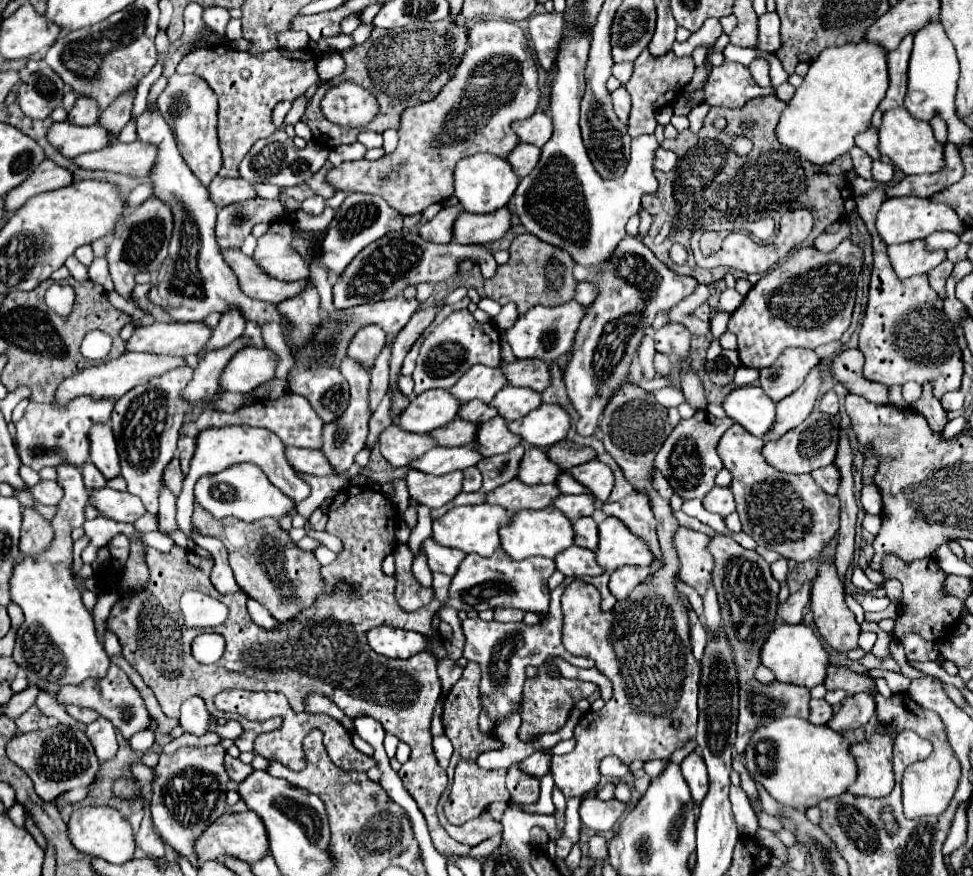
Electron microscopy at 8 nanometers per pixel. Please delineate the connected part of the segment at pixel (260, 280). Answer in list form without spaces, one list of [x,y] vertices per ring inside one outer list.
[[[223,251],[225,261],[229,263],[229,267],[233,267],[237,279],[239,279],[239,287],[245,295],[249,295],[251,299],[259,299],[259,301],[269,301],[269,303],[281,303],[285,299],[297,297],[301,295],[307,287],[311,287],[309,279],[301,279],[301,281],[279,281],[275,277],[271,277],[269,273],[265,273],[261,269],[261,265],[243,255],[241,251]]]

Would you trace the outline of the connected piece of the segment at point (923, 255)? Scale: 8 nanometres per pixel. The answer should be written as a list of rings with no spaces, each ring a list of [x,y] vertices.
[[[925,241],[889,245],[887,253],[889,253],[889,259],[893,263],[895,273],[901,279],[927,273],[929,269],[933,269],[935,265],[939,265],[947,257],[947,251],[943,251],[943,249],[927,251]]]

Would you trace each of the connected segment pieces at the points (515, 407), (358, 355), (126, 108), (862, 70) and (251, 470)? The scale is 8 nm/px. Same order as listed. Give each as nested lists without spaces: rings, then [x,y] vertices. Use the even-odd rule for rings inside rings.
[[[503,387],[491,401],[493,407],[499,409],[499,415],[507,421],[515,421],[525,417],[525,413],[537,409],[541,405],[541,395],[537,391],[529,391],[525,387]]]
[[[367,325],[367,327],[361,327],[349,347],[347,347],[347,355],[353,355],[355,359],[361,359],[361,363],[373,363],[373,359],[379,355],[381,347],[385,345],[385,331],[379,327],[379,325]]]
[[[125,91],[121,93],[103,113],[99,123],[109,129],[109,133],[113,137],[119,135],[119,131],[127,125],[127,121],[131,119],[131,109],[133,109],[133,99],[135,99],[135,91]]]
[[[861,41],[829,47],[811,63],[803,85],[787,103],[777,125],[777,139],[815,165],[831,163],[835,157],[851,151],[855,135],[869,129],[871,117],[883,101],[887,87],[887,49],[879,43]]]
[[[239,463],[229,467],[227,471],[215,473],[215,475],[205,475],[195,483],[195,501],[209,511],[215,519],[223,519],[223,517],[235,517],[241,521],[259,521],[265,517],[271,519],[281,519],[285,517],[289,511],[295,509],[295,503],[281,493],[267,477],[265,473],[251,463]]]

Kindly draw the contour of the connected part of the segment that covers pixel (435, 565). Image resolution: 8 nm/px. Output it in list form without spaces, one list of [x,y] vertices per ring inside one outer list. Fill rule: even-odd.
[[[433,537],[425,539],[421,543],[421,549],[427,553],[429,557],[429,567],[431,571],[441,571],[447,575],[455,575],[459,563],[463,561],[465,553],[457,551],[457,549],[449,549],[449,547],[441,547],[437,541],[433,541]]]

